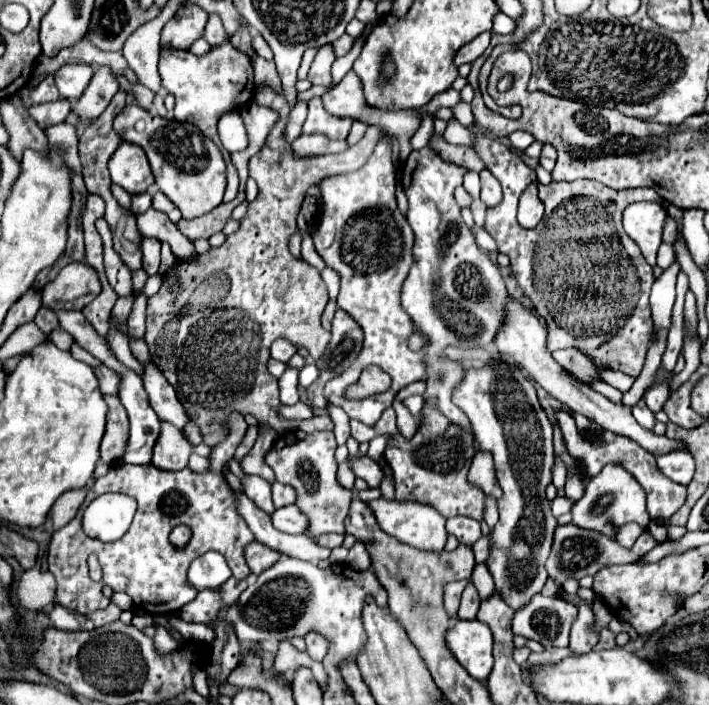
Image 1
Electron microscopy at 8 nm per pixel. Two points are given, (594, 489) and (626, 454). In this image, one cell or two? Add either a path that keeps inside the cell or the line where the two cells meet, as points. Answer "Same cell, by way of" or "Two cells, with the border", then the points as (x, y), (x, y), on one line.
Two cells, with the border (585, 479), (598, 475), (601, 469), (608, 464), (620, 465), (631, 473), (637, 480), (637, 483), (645, 490), (646, 508), (650, 520)

